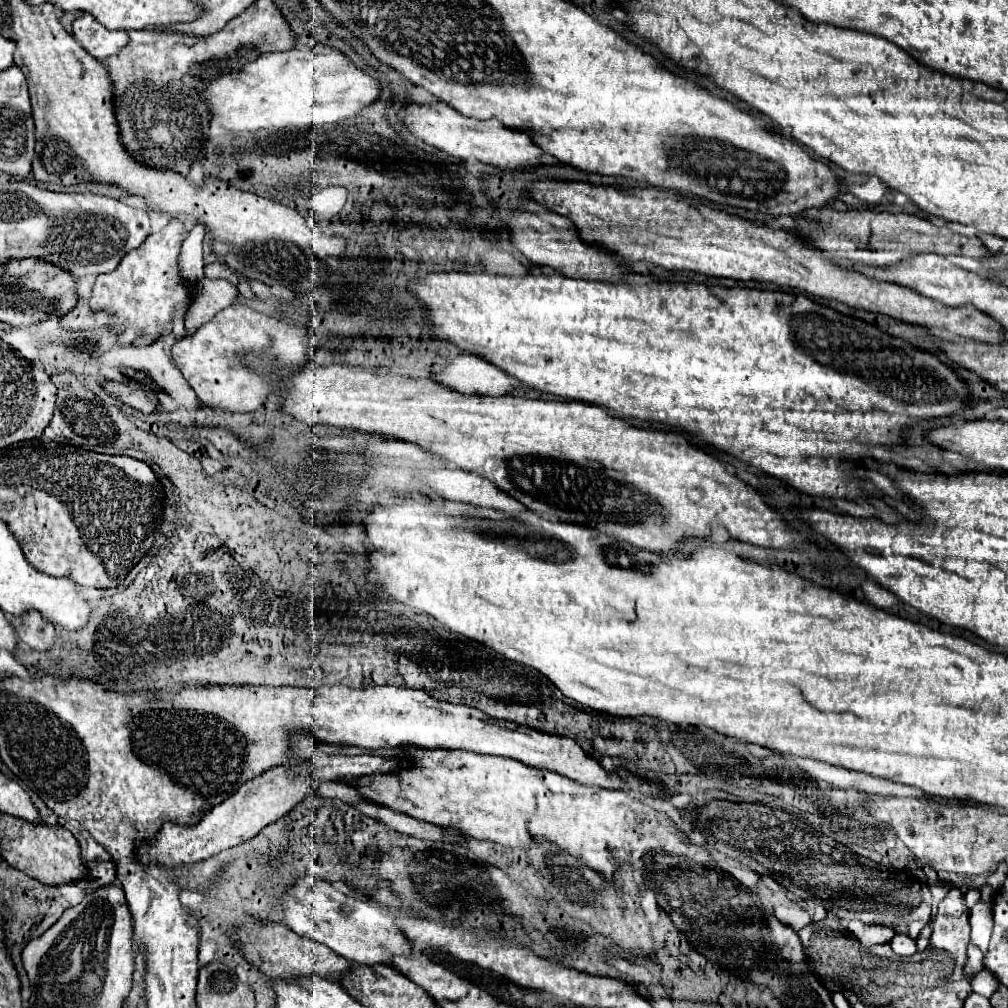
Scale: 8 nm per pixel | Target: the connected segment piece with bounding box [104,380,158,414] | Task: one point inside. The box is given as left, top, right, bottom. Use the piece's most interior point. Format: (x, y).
(133, 393)

